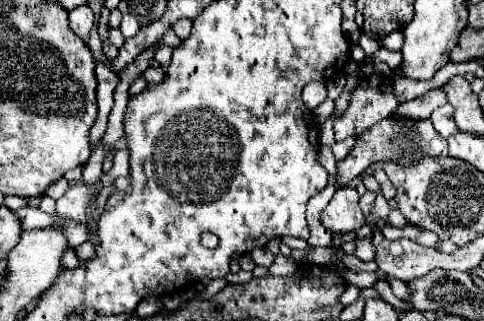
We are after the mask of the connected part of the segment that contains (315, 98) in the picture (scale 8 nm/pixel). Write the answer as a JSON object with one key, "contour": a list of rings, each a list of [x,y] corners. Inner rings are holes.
{"contour":[[[318,80],[318,82],[312,82],[312,84],[306,84],[304,86],[304,92],[302,92],[302,98],[304,98],[304,104],[308,110],[316,110],[328,96],[328,90],[326,90],[326,82],[324,80]]]}

